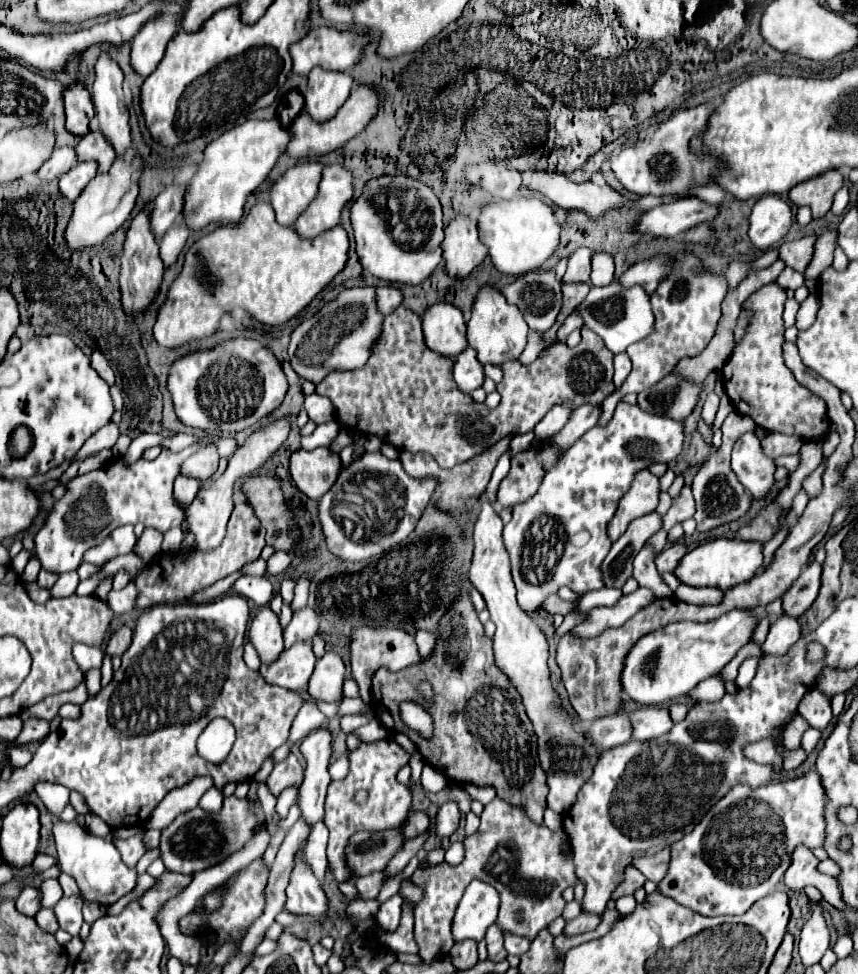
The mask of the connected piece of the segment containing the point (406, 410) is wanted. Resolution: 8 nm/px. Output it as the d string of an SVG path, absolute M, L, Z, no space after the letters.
M401 306L397 312L385 316L383 320L383 334L377 338L377 344L373 344L373 356L365 364L365 368L349 370L349 372L331 372L321 380L321 384L315 386L315 394L327 396L335 406L337 422L349 430L359 432L361 436L377 436L383 442L391 444L399 452L427 452L431 454L441 468L453 468L461 462L471 460L473 456L489 450L493 444L497 444L501 438L511 434L525 434L533 430L535 425L553 406L565 404L569 408L577 408L583 404L599 406L609 394L615 392L613 384L613 352L605 348L605 342L591 330L581 330L581 344L575 348L549 348L545 350L533 364L521 364L521 362L505 362L503 368L503 380L497 386L497 392L501 394L501 404L495 410L487 410L485 422L475 422L475 400L461 392L453 380L454 362L451 358L445 358L429 348L425 348L423 330L421 330L421 318Z

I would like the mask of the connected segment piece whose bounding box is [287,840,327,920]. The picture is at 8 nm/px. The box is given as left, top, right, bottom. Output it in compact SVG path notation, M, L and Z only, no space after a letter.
M307 840L301 842L297 854L295 854L295 866L291 872L291 880L287 886L287 908L295 914L307 914L315 920L321 920L327 912L327 900L325 892L319 886L319 880L315 878L311 866L301 856Z

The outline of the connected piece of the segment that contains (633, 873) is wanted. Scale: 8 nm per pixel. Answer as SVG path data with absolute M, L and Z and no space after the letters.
M633 866L625 868L625 880L613 892L613 900L617 900L619 896L625 896L625 894L633 894L637 888L643 886L643 882L645 882L645 876L641 872L637 872Z

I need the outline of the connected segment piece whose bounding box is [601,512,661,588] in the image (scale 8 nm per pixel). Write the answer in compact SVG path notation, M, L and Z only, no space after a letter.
M651 512L633 520L625 534L617 542L613 542L609 554L601 564L607 588L621 588L625 584L625 580L633 572L635 554L643 548L645 540L653 536L657 530L661 530L661 516Z

